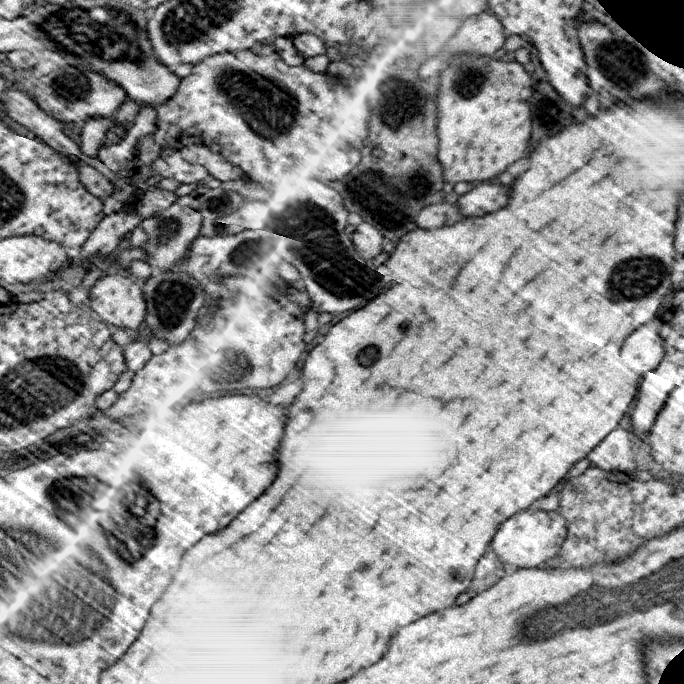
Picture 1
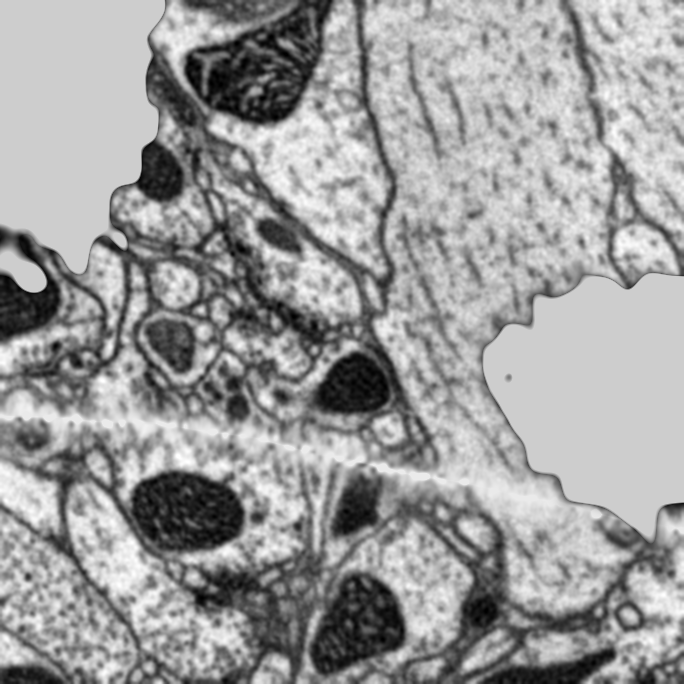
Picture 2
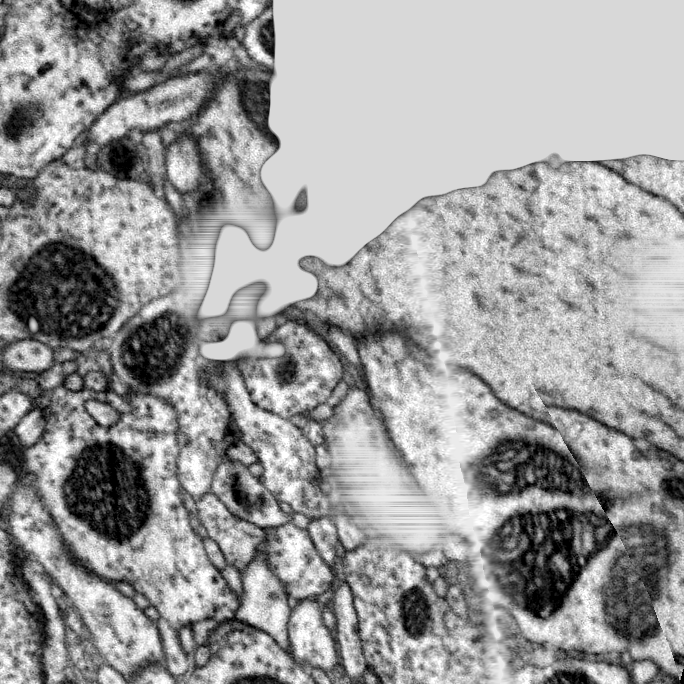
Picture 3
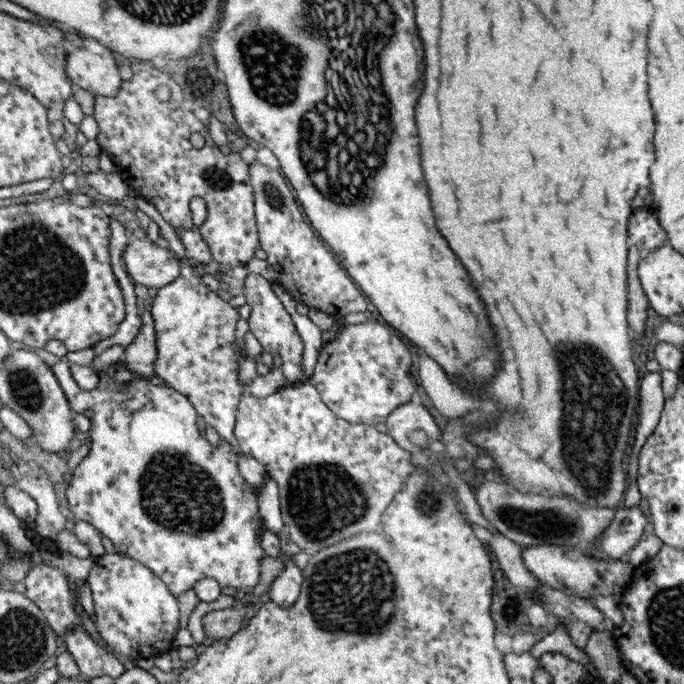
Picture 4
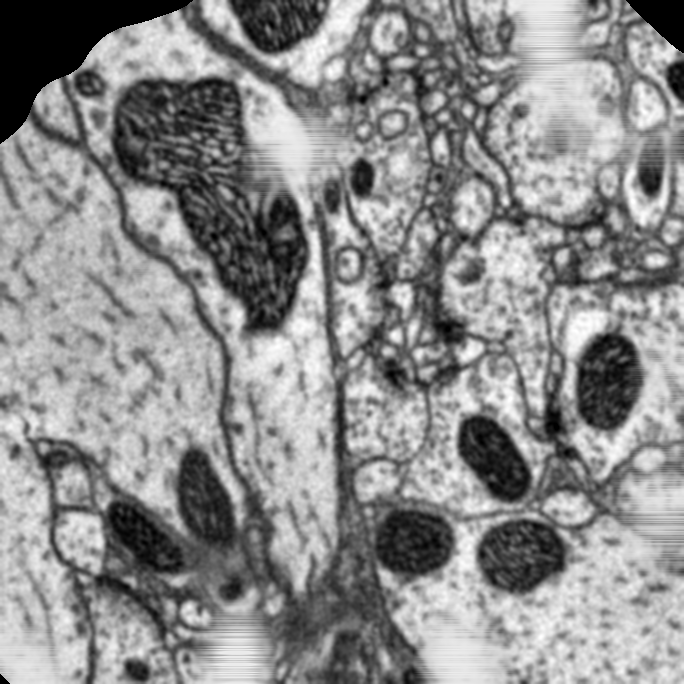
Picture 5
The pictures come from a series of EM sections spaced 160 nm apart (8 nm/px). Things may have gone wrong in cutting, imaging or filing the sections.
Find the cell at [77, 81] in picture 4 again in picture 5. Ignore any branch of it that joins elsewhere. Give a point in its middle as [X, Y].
[389, 34]

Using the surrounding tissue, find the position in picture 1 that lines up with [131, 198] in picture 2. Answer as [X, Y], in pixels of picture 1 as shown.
[53, 343]

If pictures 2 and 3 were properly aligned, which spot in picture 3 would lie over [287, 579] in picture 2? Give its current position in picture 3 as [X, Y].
[79, 364]

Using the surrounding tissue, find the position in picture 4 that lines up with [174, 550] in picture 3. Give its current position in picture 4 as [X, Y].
[160, 411]

